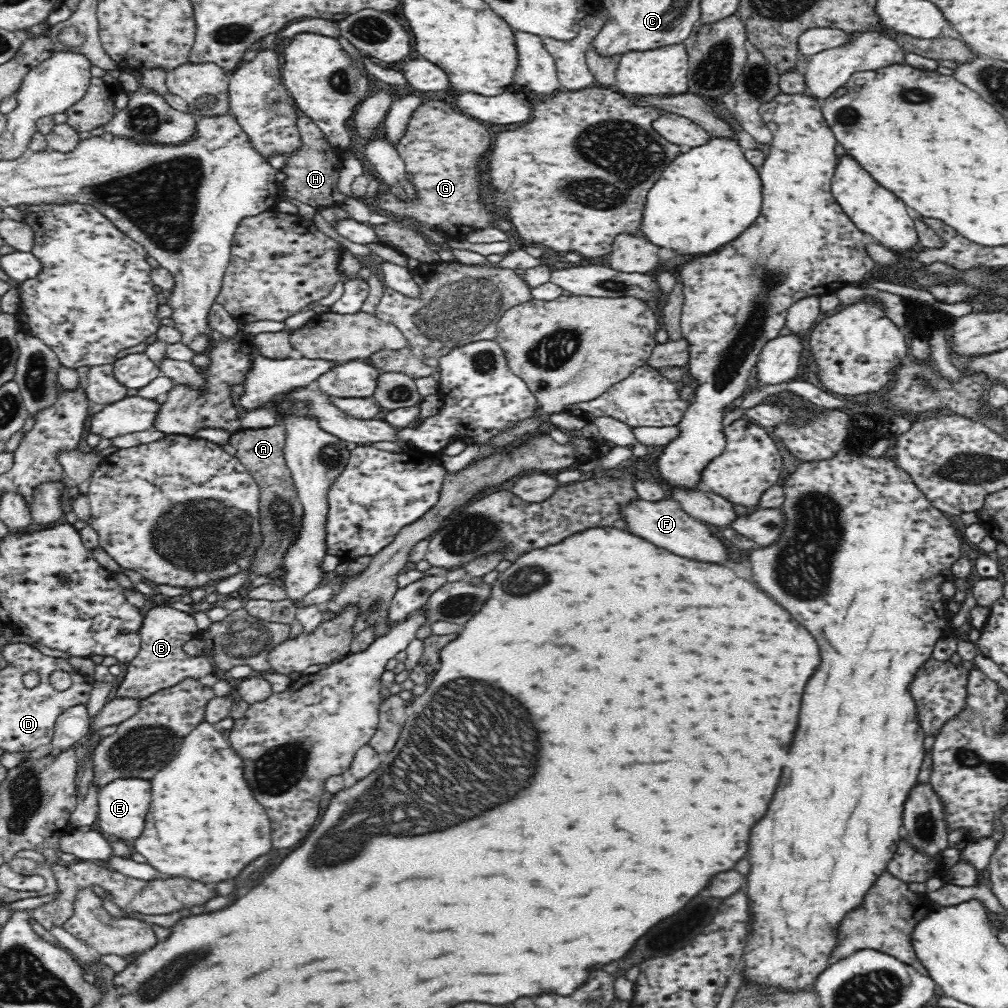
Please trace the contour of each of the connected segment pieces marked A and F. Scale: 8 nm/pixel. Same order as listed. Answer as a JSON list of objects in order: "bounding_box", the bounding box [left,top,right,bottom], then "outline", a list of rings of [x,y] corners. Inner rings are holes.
[{"bounding_box":[229,424,303,576],"outline":[[[277,424],[259,429],[240,428],[229,438],[230,446],[236,449],[235,456],[248,469],[260,487],[259,509],[262,544],[258,546],[250,568],[242,570],[255,572],[258,576],[268,575],[283,566],[287,548],[295,543],[303,523],[303,504],[285,460],[284,442],[286,442],[286,429]]]},{"bounding_box":[624,500,730,564],"outline":[[[660,500],[660,502],[632,502],[626,510],[624,510],[626,522],[628,522],[628,530],[660,548],[666,548],[678,556],[686,556],[690,560],[700,560],[700,562],[712,562],[712,564],[728,564],[730,562],[730,552],[726,550],[726,546],[710,534],[708,526],[694,520],[692,516],[688,516],[678,502],[670,500]]]}]

